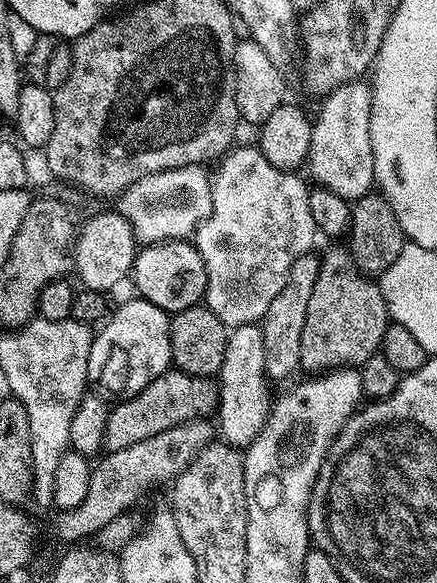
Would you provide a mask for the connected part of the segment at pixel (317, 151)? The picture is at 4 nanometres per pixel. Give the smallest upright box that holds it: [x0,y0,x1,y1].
[308,80,375,200]

